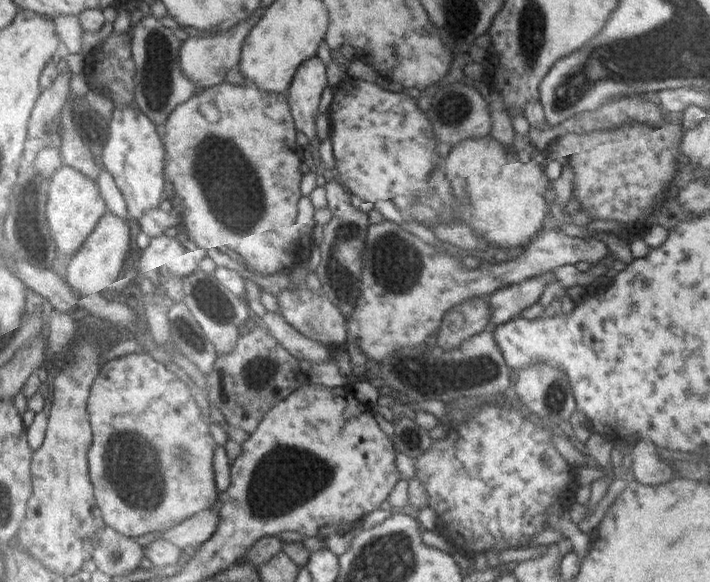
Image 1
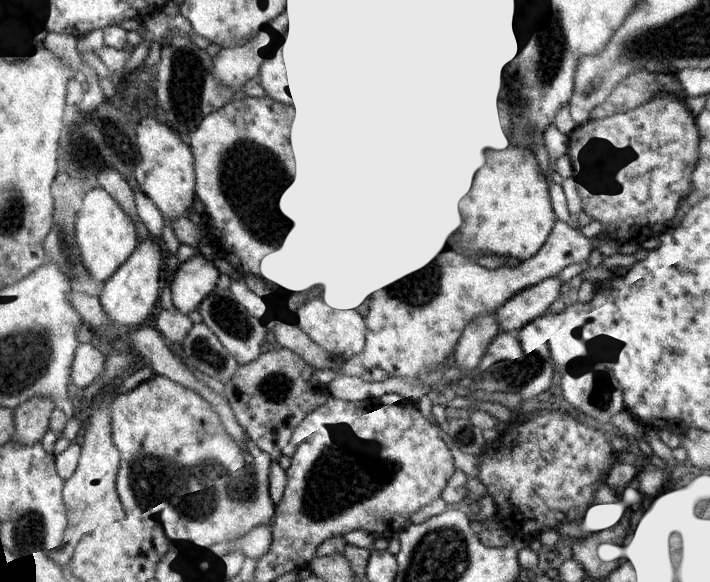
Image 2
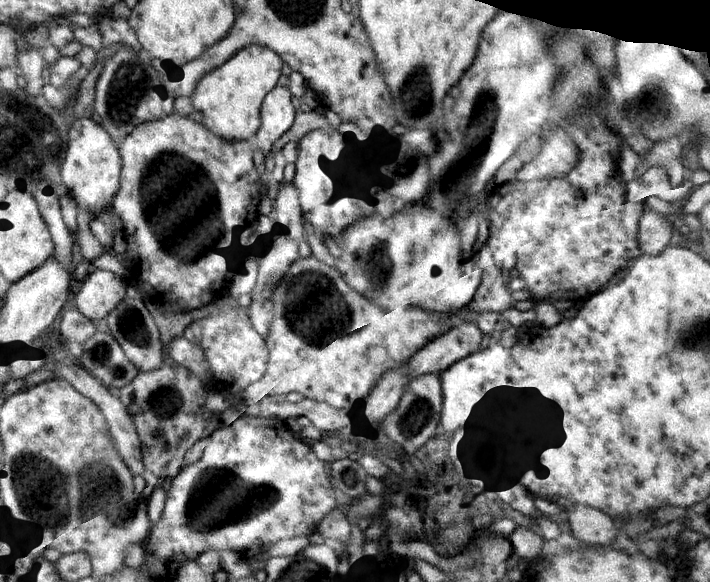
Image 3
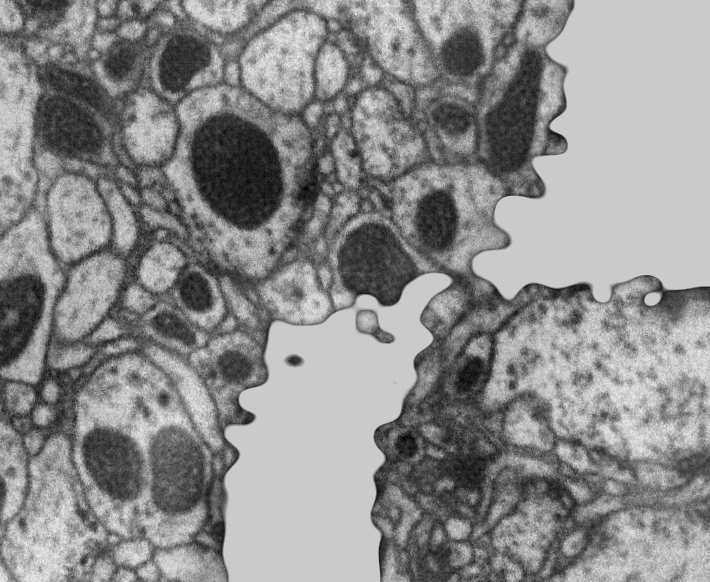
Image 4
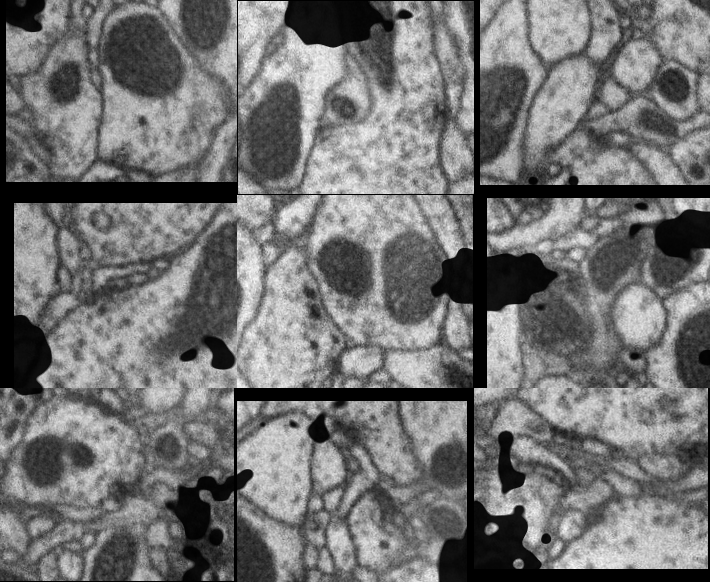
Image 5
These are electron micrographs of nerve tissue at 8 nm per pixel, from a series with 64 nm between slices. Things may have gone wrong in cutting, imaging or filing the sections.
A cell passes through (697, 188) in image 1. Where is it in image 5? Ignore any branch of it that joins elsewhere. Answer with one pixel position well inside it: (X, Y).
(457, 160)

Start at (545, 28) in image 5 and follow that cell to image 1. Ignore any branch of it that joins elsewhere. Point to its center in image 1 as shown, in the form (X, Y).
(75, 204)

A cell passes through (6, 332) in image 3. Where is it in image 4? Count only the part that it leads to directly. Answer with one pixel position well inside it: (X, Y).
(93, 287)

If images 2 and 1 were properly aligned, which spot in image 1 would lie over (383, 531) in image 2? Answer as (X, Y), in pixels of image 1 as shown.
(325, 530)

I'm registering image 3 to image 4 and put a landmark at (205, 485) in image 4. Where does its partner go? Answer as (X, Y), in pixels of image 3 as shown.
(147, 504)

